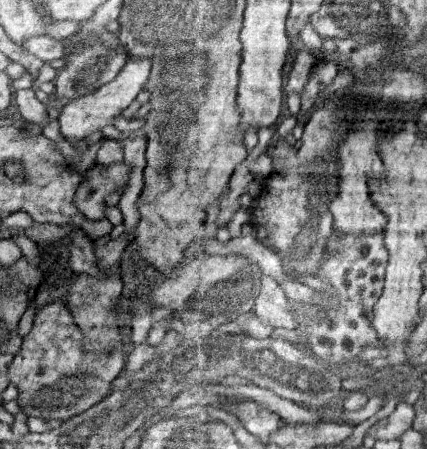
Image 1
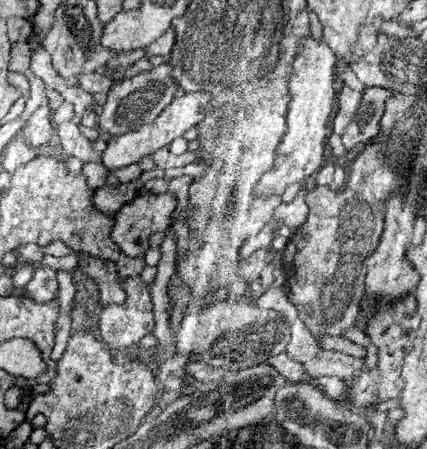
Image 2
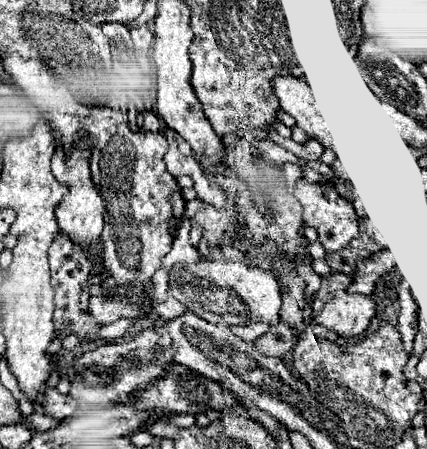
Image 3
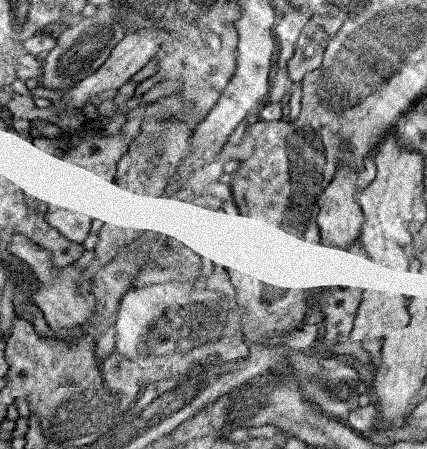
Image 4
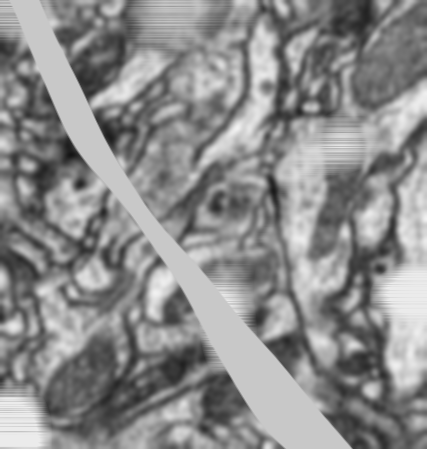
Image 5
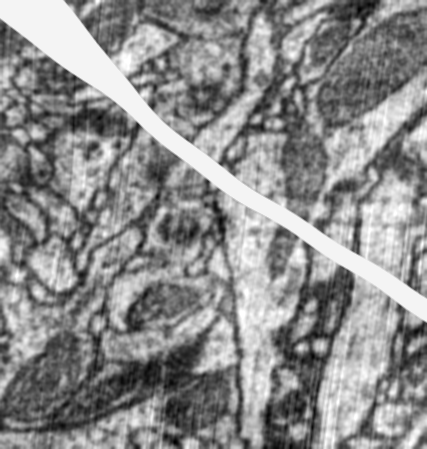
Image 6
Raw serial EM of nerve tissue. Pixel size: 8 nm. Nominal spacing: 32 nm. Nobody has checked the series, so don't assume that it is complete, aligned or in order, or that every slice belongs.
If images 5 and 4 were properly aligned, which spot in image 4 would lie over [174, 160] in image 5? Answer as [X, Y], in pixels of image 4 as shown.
[171, 138]

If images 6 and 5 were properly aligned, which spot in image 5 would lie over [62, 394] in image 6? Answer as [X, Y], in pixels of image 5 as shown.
[101, 390]

